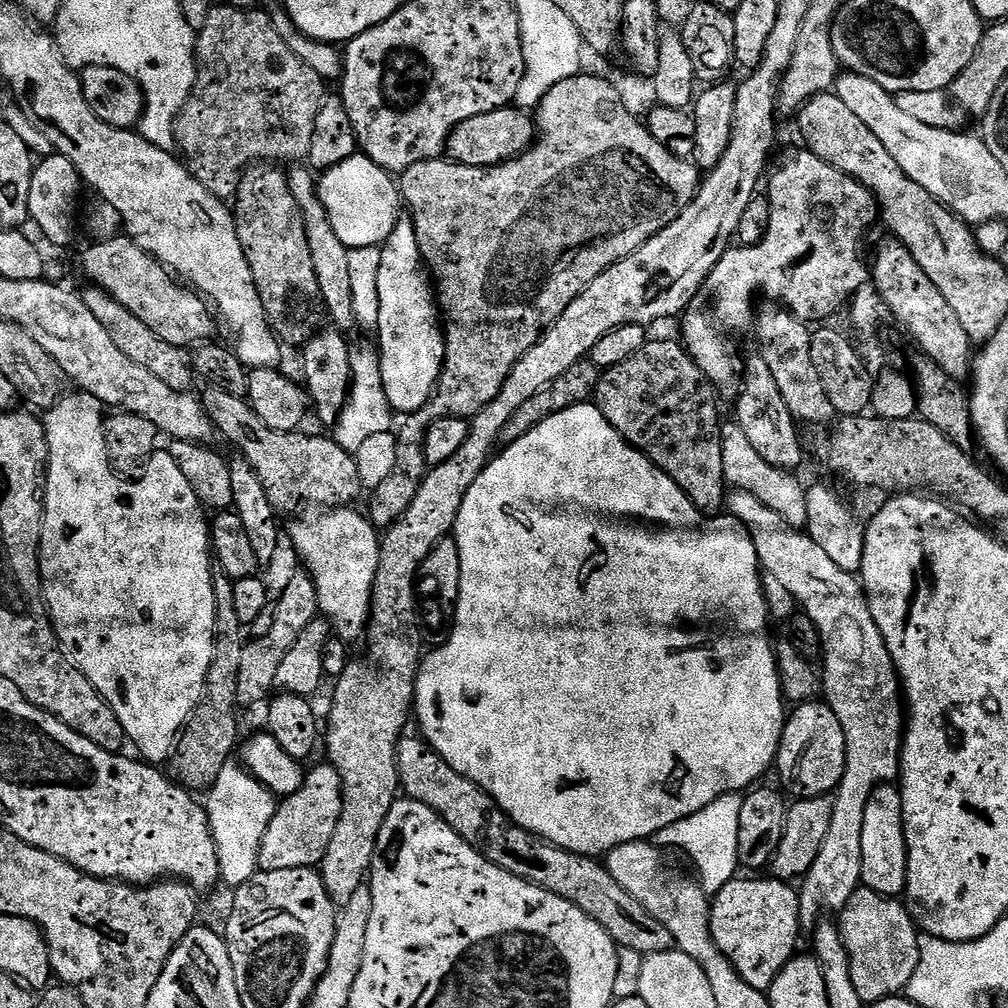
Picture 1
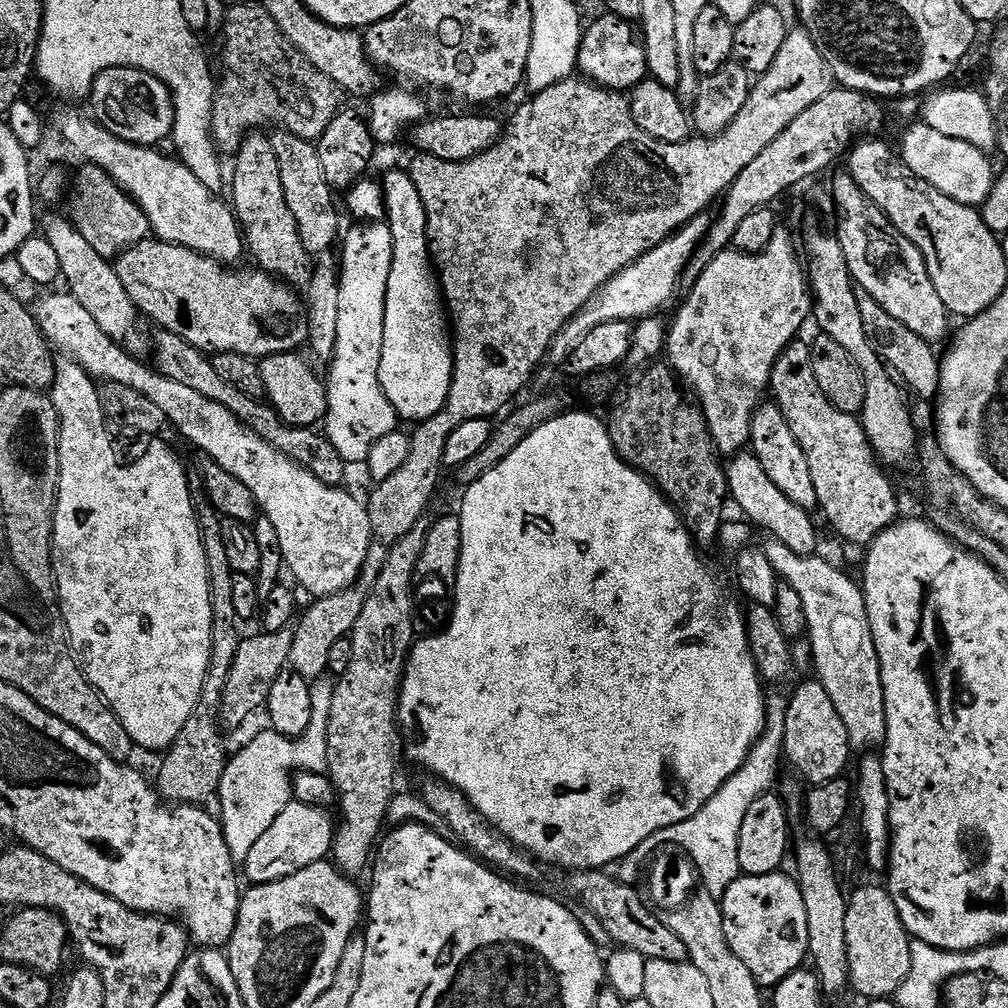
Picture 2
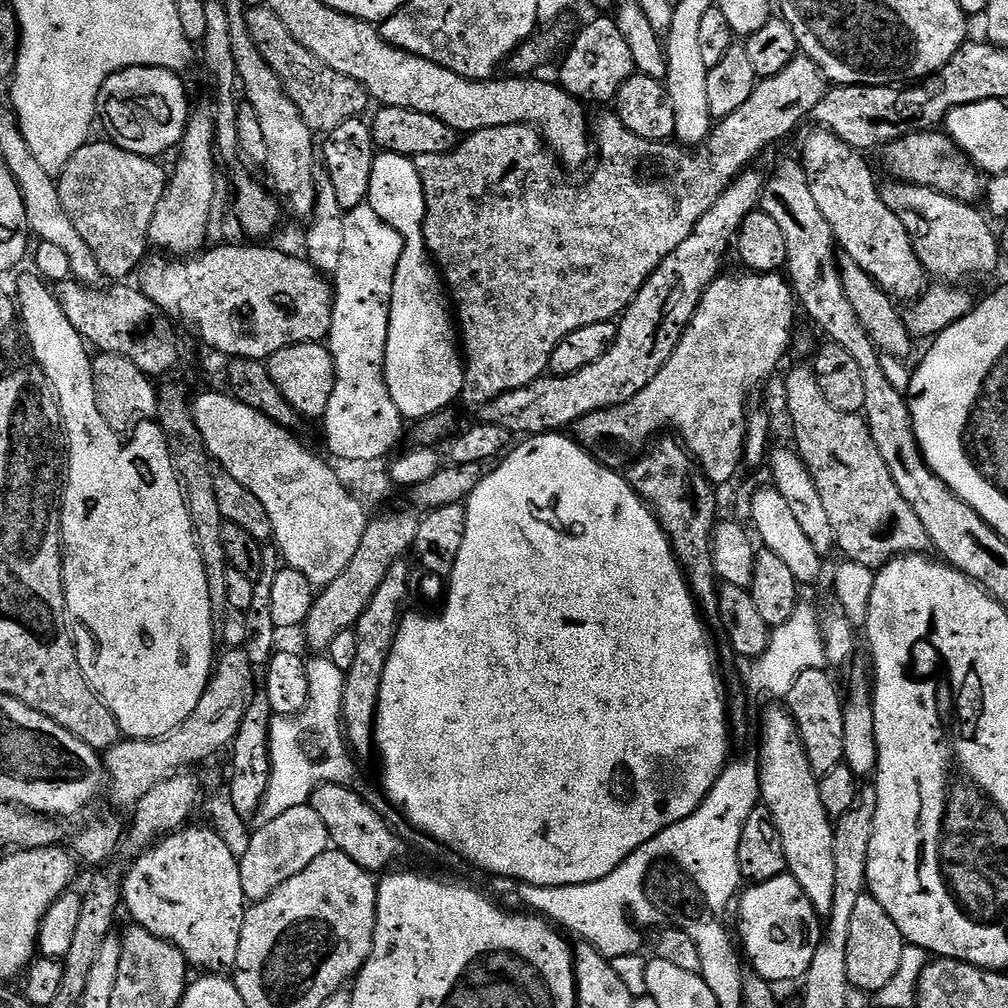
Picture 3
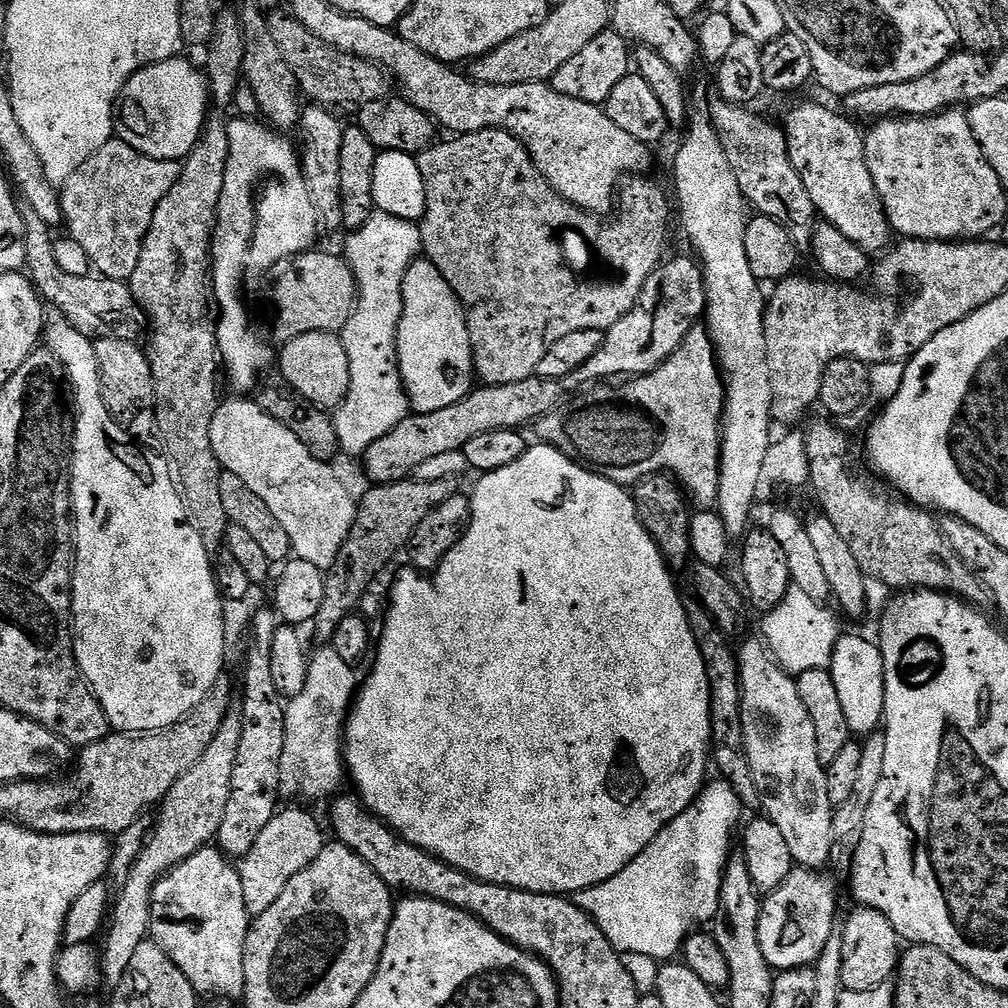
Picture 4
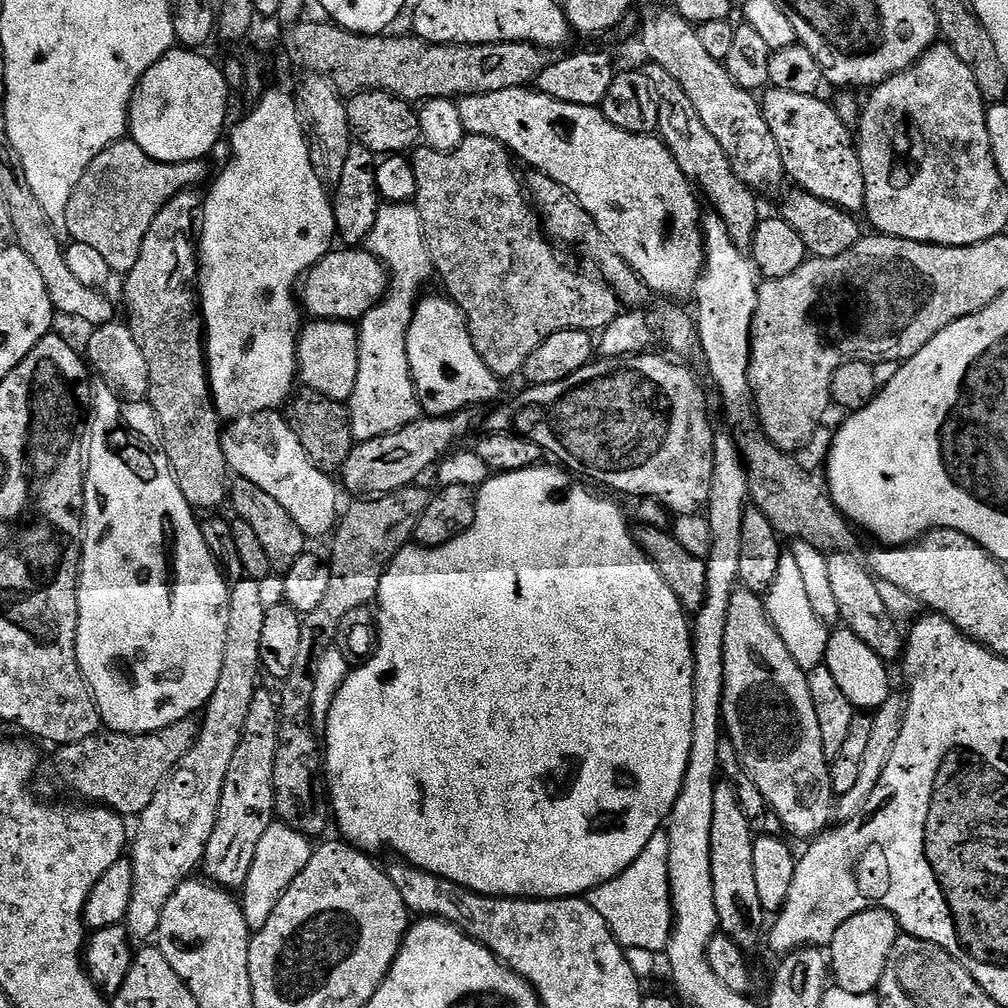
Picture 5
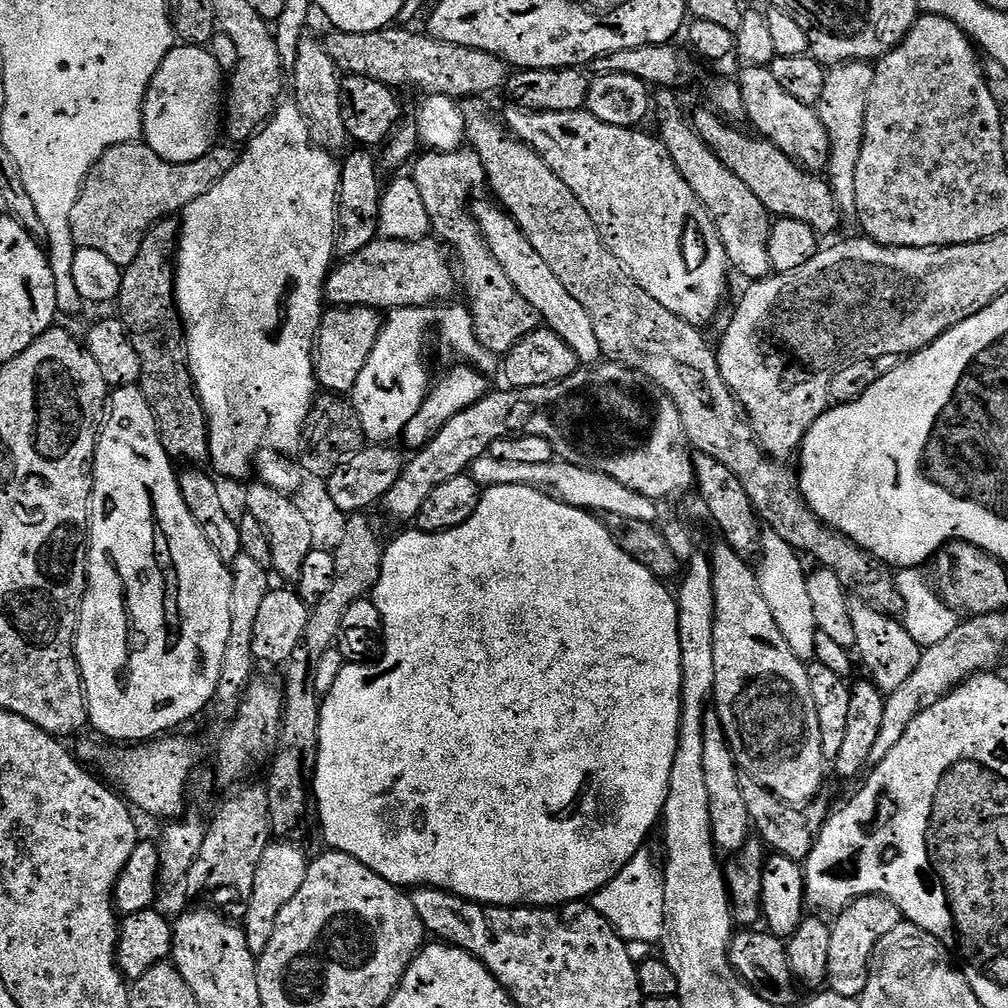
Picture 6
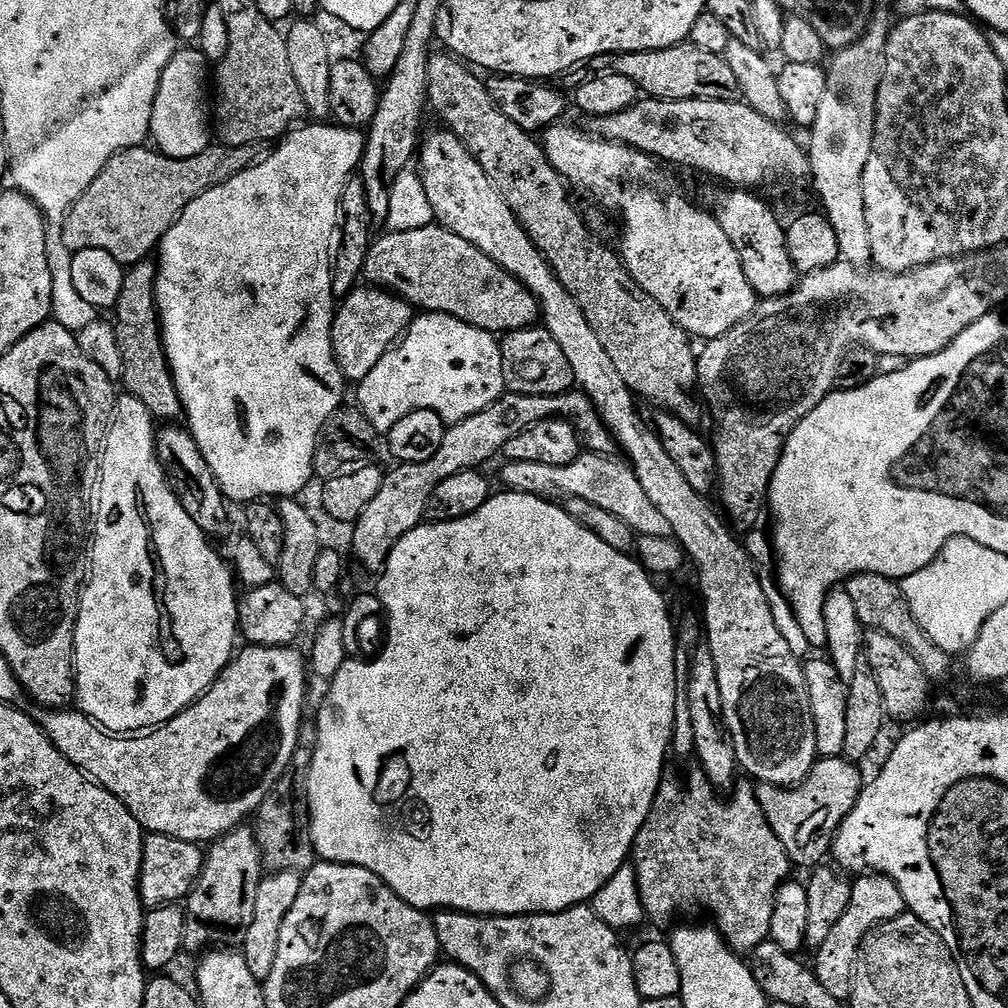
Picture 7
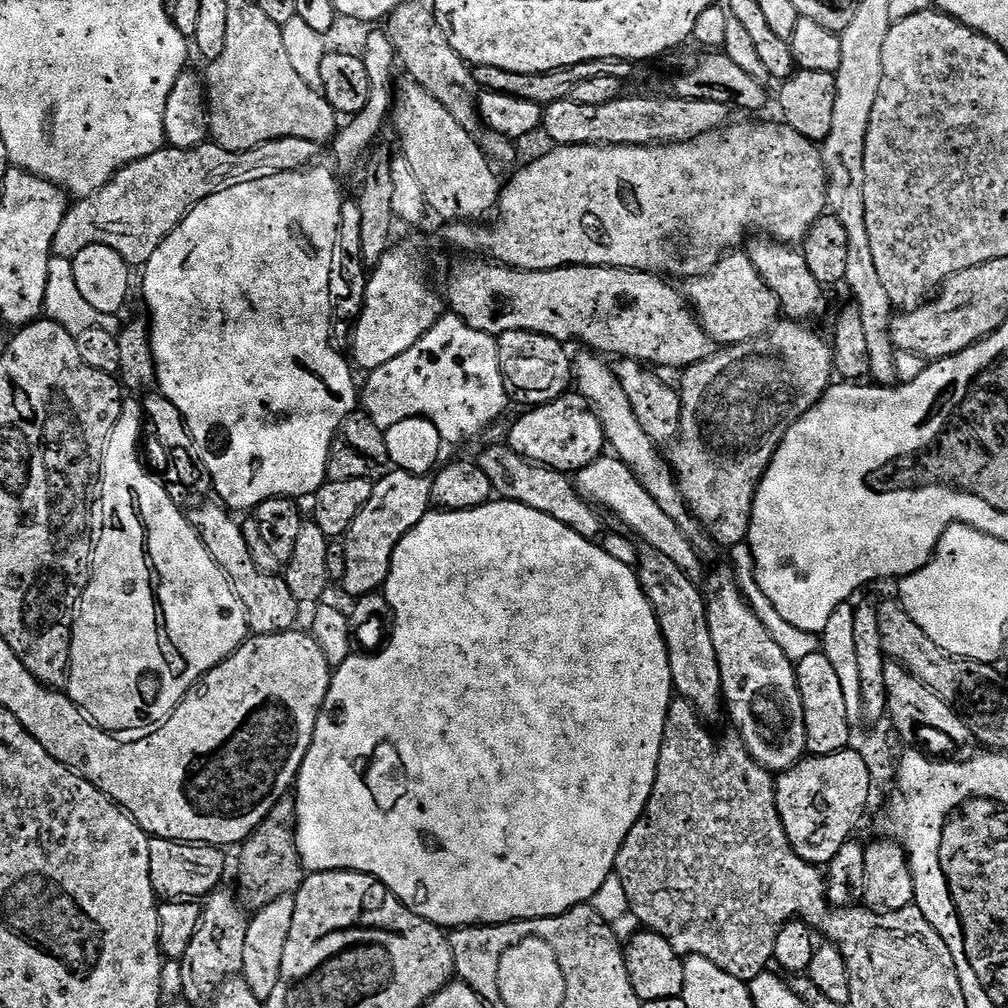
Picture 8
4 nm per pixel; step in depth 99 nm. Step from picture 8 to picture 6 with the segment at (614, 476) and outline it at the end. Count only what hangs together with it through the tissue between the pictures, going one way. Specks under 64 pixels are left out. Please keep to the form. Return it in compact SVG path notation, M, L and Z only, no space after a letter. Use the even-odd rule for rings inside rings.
M490 454L478 458L473 462L470 474L474 482L480 484L481 489L487 490L494 486L530 486L539 492L545 492L550 498L554 498L563 504L569 504L575 508L584 508L593 514L618 514L623 520L635 520L637 522L650 522L656 524L657 501L646 498L646 494L638 494L638 490L630 490L630 486L622 486L610 474L602 474L593 468L574 466L570 462L554 458L550 462L519 463L502 462Z

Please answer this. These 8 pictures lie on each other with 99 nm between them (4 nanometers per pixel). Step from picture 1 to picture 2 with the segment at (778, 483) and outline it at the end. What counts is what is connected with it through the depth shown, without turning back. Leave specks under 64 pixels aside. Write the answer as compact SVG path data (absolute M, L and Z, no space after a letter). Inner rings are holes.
M737 454L727 461L726 471L728 474L728 490L734 504L737 504L753 525L760 528L769 528L771 535L782 541L794 554L799 556L811 556L817 551L816 548L816 524L813 517L802 506L796 506L774 481L762 470L762 462L751 454Z

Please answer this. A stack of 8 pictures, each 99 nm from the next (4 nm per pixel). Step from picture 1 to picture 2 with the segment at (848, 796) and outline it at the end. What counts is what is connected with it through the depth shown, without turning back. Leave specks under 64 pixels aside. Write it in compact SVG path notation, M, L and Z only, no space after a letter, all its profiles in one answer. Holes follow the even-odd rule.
M775 538L769 541L762 549L770 565L779 579L802 598L802 606L806 609L806 640L810 645L811 663L816 663L815 679L826 686L826 694L830 694L830 702L834 702L834 710L838 710L846 726L853 749L879 749L886 738L886 694L878 650L866 614L863 587L857 581L855 584L842 569L823 560L820 554L799 556L782 541Z

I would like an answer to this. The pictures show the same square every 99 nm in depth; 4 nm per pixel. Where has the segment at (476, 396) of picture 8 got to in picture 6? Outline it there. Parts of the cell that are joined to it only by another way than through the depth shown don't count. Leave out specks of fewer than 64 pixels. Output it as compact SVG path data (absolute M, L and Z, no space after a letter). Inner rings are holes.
M429 306L426 308L393 308L387 313L378 334L378 342L374 344L374 350L370 352L370 358L366 358L366 366L362 370L362 374L358 374L358 382L352 387L350 393L351 402L358 414L358 422L362 422L365 437L373 445L388 446L393 443L392 439L395 436L396 439L403 437L406 422L410 422L410 418L414 418L414 414L418 414L422 402L428 397L430 379L428 380L428 364L424 361L424 343L428 340L428 331L431 328L436 328L440 324L441 338L464 359L461 361L475 366L485 374L492 374L495 368L497 371L497 357L481 346L474 330L472 313L468 311L467 307L460 306L457 312L452 312L449 316L442 317L441 320L440 311L439 307Z

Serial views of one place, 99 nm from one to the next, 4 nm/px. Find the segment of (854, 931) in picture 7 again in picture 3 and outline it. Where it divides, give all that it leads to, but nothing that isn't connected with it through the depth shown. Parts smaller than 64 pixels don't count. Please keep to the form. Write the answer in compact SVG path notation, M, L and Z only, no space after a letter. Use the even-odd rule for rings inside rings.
M871 894L858 898L854 914L850 918L850 938L846 942L846 970L848 982L853 989L861 988L868 994L875 994L894 978L898 966L902 963L902 950L906 941L903 934L894 926L894 918L882 910L882 902L878 902Z

